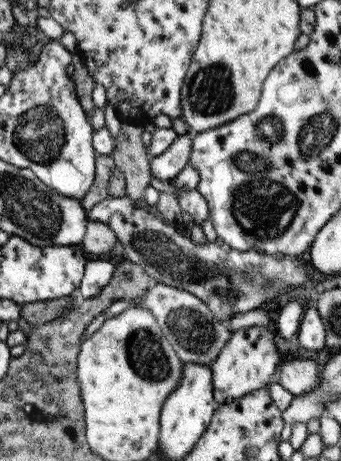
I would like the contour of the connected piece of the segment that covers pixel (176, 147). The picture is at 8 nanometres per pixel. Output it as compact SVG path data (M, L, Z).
M192 133L179 134L161 155L150 160L152 176L171 181L188 164L192 152Z

